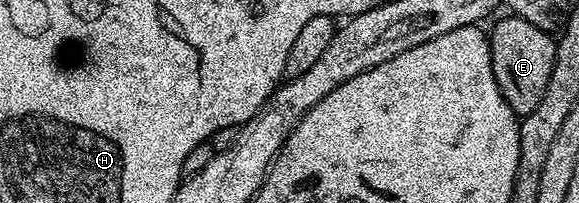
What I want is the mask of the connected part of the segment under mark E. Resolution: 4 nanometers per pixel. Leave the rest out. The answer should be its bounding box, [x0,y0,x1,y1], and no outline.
[489,16,555,118]

